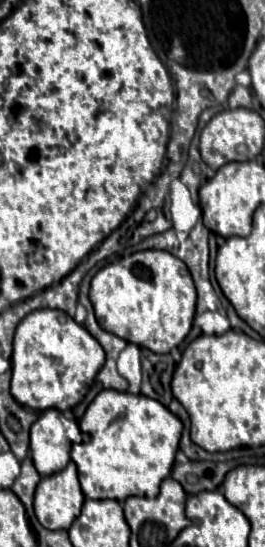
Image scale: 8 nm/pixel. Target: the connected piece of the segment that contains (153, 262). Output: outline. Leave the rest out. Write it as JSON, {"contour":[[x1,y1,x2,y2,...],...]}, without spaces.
{"contour":[[137,251,105,265,93,279,89,299,99,325,153,353,169,353,191,331,197,293,183,261,167,251]]}

